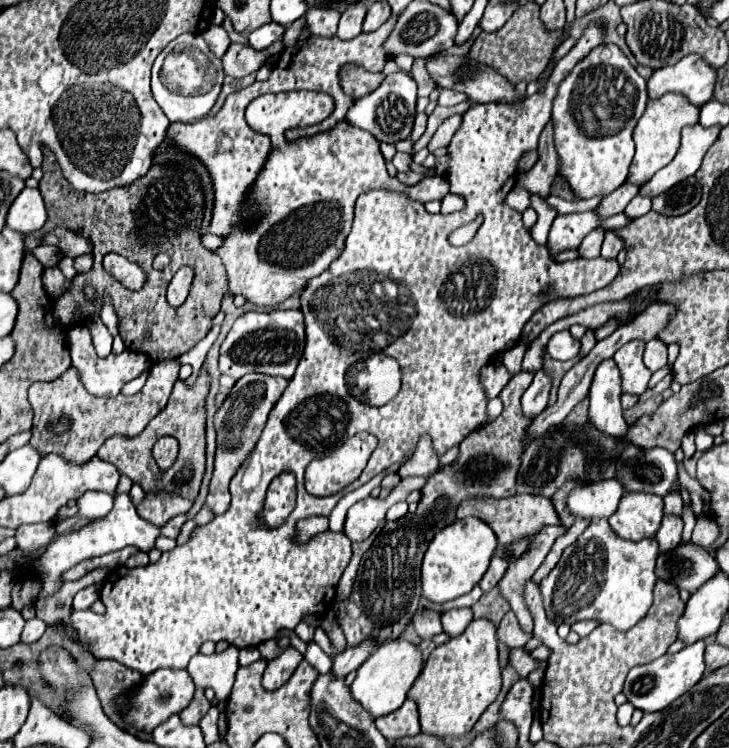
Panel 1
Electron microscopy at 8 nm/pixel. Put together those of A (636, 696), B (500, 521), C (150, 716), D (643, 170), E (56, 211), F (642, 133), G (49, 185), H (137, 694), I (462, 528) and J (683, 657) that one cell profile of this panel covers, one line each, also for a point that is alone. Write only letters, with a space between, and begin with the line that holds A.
A J
B
C H
D F
E G
I

